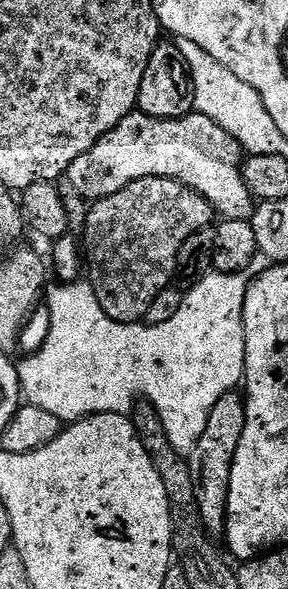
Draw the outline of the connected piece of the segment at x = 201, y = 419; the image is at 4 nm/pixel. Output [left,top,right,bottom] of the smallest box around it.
[17,254,267,454]

